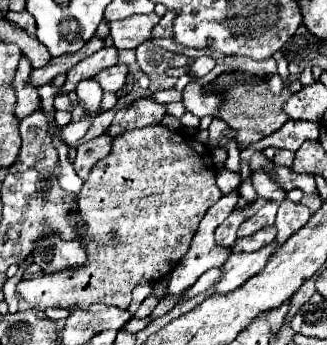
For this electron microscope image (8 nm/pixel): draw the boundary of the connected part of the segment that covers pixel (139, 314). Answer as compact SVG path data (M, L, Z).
M148 295L144 301L142 301L142 305L138 307L138 311L136 311L136 319L146 319L146 317L150 317L150 313L154 311L154 307L158 305L158 299L156 299L156 295Z

